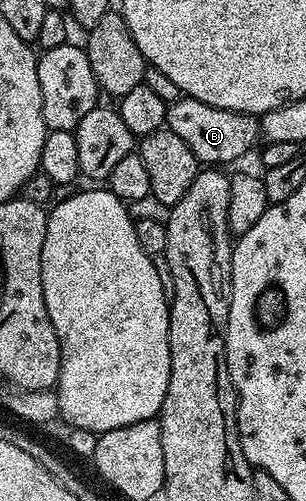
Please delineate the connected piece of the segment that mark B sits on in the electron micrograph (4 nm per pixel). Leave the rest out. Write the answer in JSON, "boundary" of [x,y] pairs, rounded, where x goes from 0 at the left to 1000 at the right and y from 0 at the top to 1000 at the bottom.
{"boundary":[[[592,190],[588,198],[549,208],[542,251],[621,299],[634,299],[641,317],[667,331],[745,331],[784,319],[824,293],[840,293],[837,279],[853,277],[850,244],[833,230],[804,224],[755,224],[673,204],[647,204],[631,192]]]}

